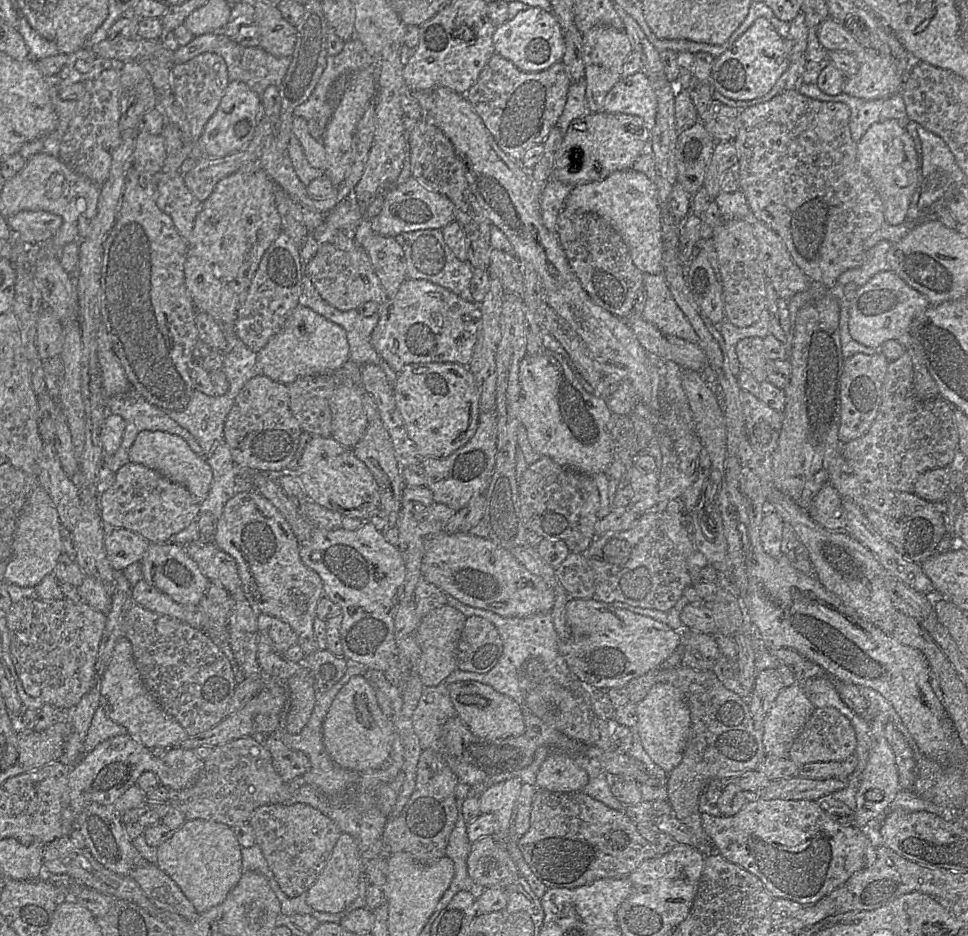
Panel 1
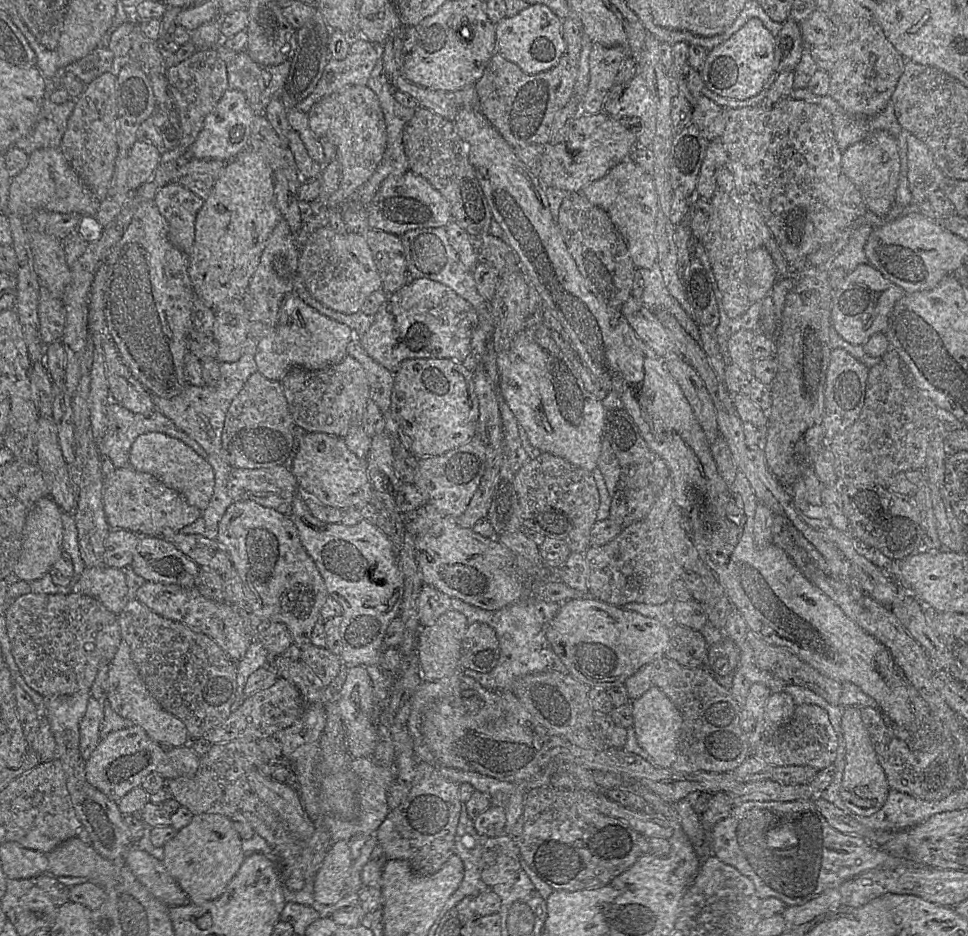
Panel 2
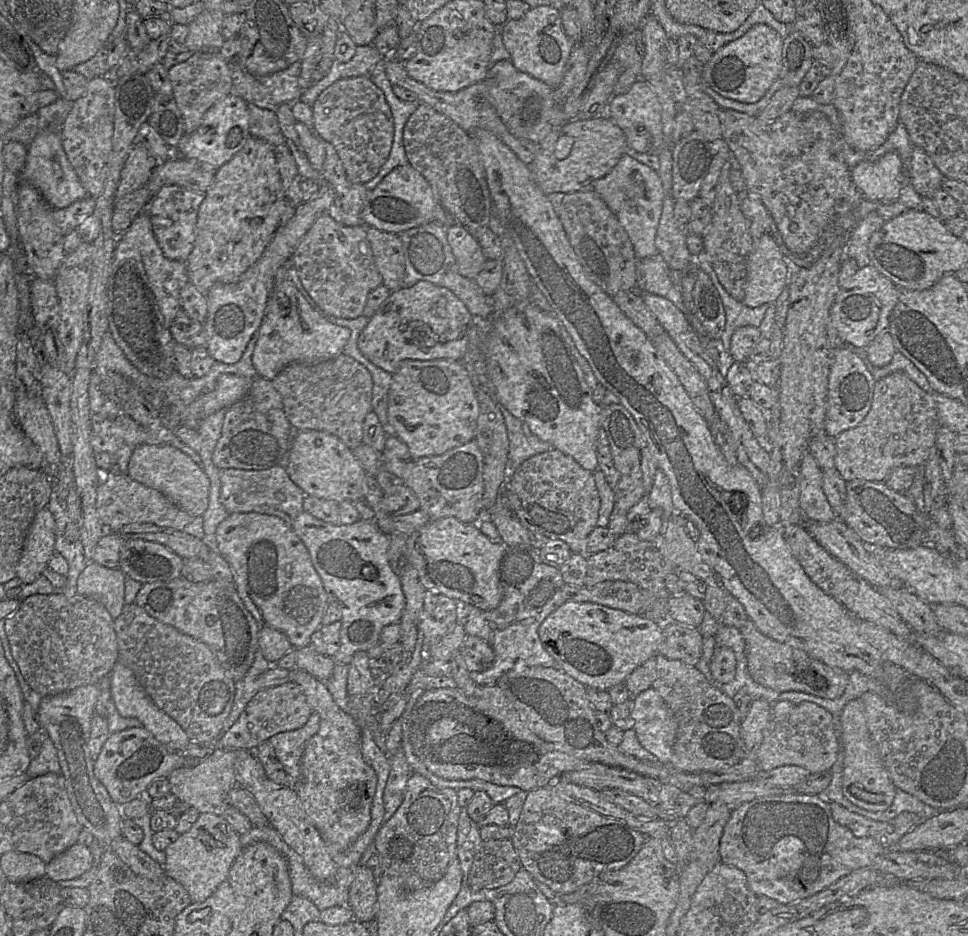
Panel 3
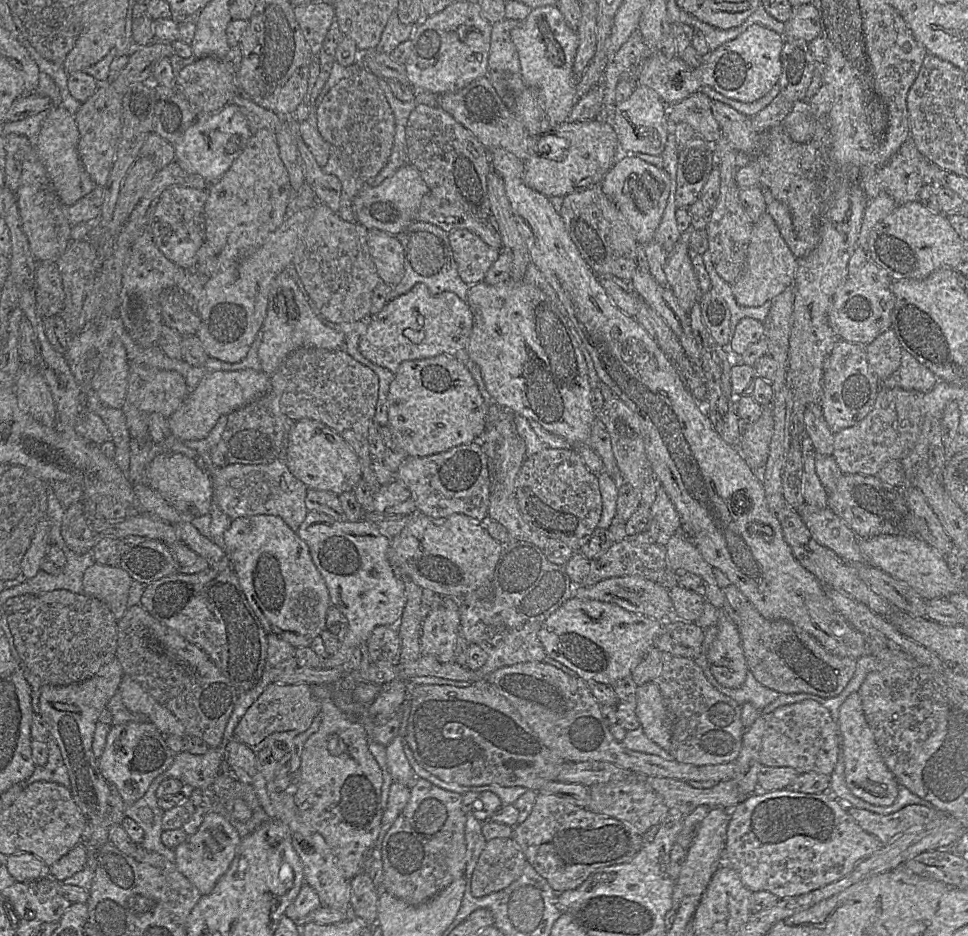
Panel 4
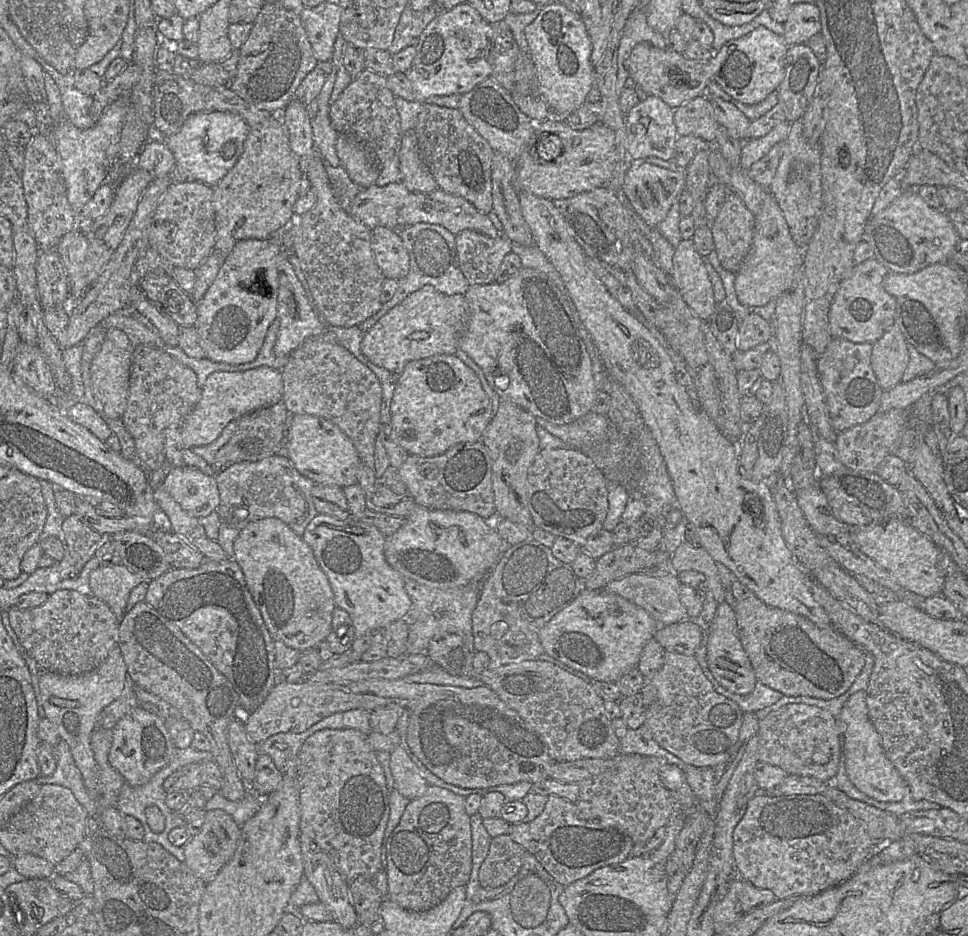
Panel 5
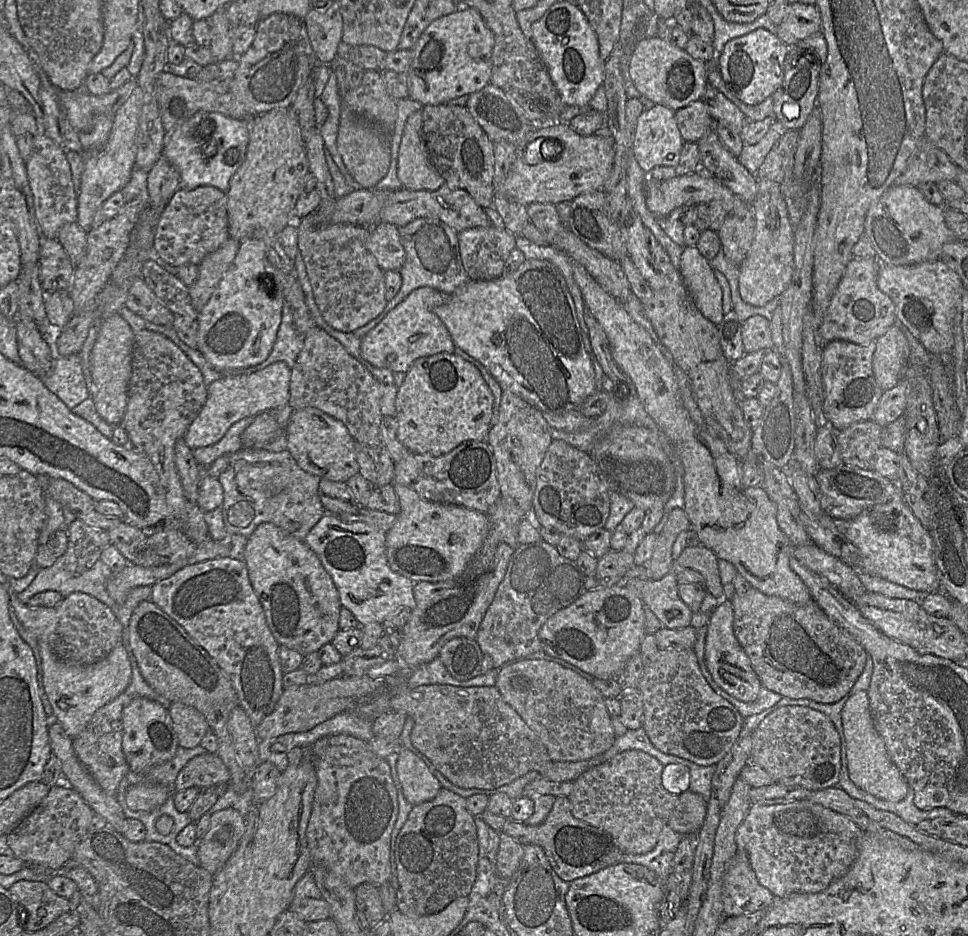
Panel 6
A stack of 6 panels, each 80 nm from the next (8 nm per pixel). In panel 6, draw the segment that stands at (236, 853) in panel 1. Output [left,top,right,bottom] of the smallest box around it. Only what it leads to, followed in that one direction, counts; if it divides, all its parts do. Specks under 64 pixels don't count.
[194,807,245,876]

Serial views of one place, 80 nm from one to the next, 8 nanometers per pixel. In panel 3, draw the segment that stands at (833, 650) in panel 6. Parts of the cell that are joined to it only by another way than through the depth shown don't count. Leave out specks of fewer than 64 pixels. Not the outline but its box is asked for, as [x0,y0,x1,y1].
[740,618,849,700]

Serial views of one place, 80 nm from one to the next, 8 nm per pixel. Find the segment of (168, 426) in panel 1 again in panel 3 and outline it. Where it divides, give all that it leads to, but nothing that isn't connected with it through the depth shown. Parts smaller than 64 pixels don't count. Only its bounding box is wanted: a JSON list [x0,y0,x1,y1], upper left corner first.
[90,414,202,473]

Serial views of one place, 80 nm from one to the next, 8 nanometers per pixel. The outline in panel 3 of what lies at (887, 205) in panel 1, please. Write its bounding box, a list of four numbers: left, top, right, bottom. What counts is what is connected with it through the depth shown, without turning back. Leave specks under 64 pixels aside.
[850,153,904,203]

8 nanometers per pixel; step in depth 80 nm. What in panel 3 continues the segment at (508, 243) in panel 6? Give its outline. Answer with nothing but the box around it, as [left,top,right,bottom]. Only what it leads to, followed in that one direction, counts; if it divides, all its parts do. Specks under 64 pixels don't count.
[446,224,487,280]

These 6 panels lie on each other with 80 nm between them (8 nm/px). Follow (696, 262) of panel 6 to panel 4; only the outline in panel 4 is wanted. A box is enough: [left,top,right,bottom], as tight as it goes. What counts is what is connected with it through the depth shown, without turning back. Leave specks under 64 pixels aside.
[665,227,701,313]

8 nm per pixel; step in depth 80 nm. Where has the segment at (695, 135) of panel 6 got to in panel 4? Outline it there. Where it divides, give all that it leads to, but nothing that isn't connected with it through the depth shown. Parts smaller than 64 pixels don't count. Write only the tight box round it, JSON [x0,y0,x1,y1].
[667,92,722,146]

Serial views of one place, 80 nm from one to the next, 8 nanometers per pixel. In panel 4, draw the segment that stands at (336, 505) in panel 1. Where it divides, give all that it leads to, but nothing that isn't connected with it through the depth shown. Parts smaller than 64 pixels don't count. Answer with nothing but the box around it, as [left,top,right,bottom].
[287,419,362,495]

